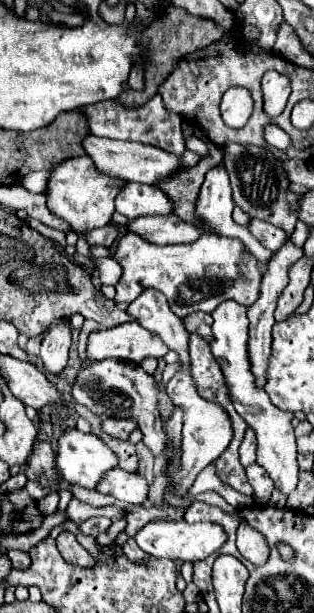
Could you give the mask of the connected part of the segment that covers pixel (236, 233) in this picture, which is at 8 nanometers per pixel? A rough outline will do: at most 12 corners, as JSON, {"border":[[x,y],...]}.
{"border":[[223,167],[205,175],[195,215],[209,233],[237,237],[265,265],[265,249],[231,219],[233,197]]}

